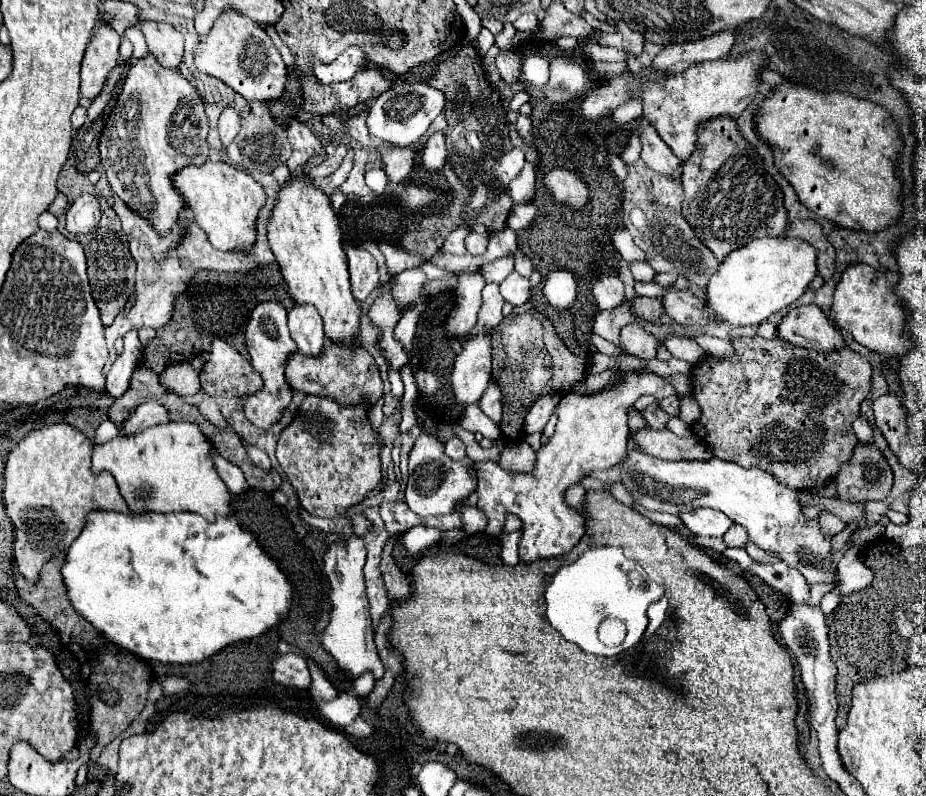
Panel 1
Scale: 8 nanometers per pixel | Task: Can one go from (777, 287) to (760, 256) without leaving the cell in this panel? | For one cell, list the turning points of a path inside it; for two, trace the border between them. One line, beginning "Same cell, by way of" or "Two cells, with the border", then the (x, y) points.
Same cell, by way of (762, 269)

